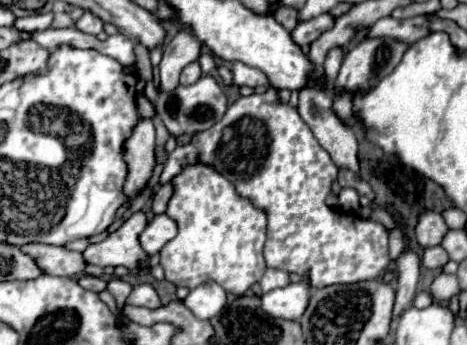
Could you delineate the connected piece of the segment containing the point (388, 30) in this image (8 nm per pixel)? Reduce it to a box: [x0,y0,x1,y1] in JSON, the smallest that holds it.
[368,17,428,43]

